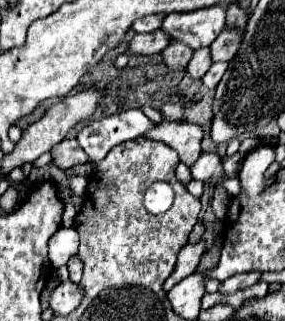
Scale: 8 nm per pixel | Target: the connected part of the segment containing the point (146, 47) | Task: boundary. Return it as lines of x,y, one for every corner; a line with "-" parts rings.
162,31
136,33
128,43
128,51
134,55
152,55
152,53
162,53
168,47
168,43
170,39

